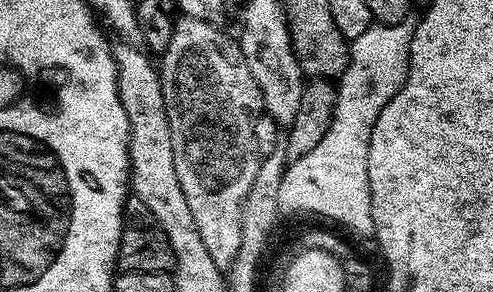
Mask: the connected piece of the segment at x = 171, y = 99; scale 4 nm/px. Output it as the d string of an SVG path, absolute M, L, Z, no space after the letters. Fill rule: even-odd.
M178 18L173 25L171 33L171 45L159 56L159 74L161 76L161 92L163 93L163 105L167 109L167 125L171 129L171 153L175 157L175 177L179 177L179 185L183 189L183 197L187 197L187 206L191 209L191 217L195 217L195 229L199 229L199 237L203 237L203 245L207 245L207 253L211 253L211 261L222 269L229 268L235 261L235 253L239 253L239 241L241 240L241 218L245 208L247 193L251 193L251 185L255 182L255 173L259 173L261 159L257 150L255 133L255 121L262 114L261 90L253 80L251 69L247 69L247 61L241 52L240 42L221 32L220 26L208 23L202 19Z

